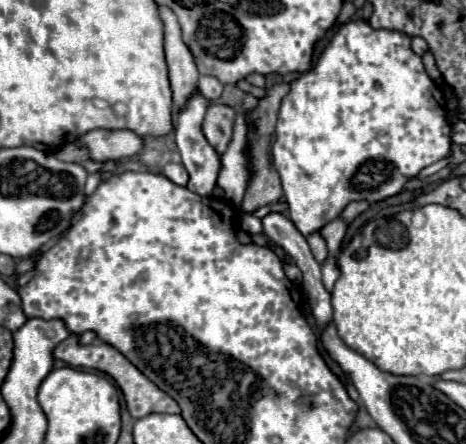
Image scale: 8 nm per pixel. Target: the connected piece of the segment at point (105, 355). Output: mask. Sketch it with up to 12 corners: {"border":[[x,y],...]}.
{"border":[[71,335],[53,357],[95,367],[121,387],[131,417],[181,413],[177,401],[111,345],[77,345]]}

